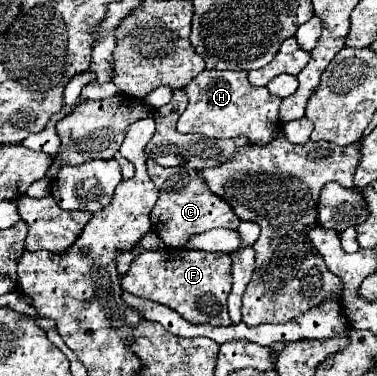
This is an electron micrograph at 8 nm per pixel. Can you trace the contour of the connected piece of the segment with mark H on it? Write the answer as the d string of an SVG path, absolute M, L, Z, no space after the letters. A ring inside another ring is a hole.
M202 71L184 89L190 103L178 119L180 133L200 133L218 139L246 135L250 143L260 145L274 139L274 129L280 125L278 107L282 99L270 95L266 87L250 85L246 71Z

